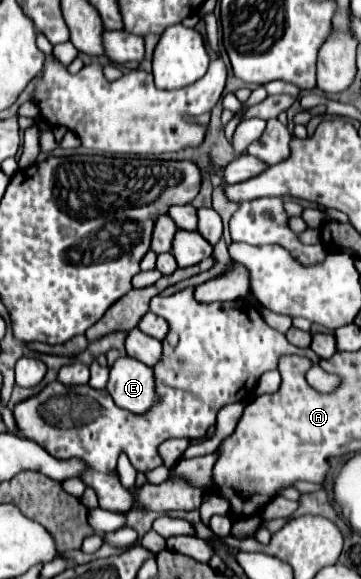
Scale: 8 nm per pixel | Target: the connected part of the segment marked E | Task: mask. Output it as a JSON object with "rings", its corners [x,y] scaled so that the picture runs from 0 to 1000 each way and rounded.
{"rings":[[[332,617],[305,634],[294,672],[332,706],[355,706],[371,717],[404,717],[443,693],[427,641],[366,617]]]}

